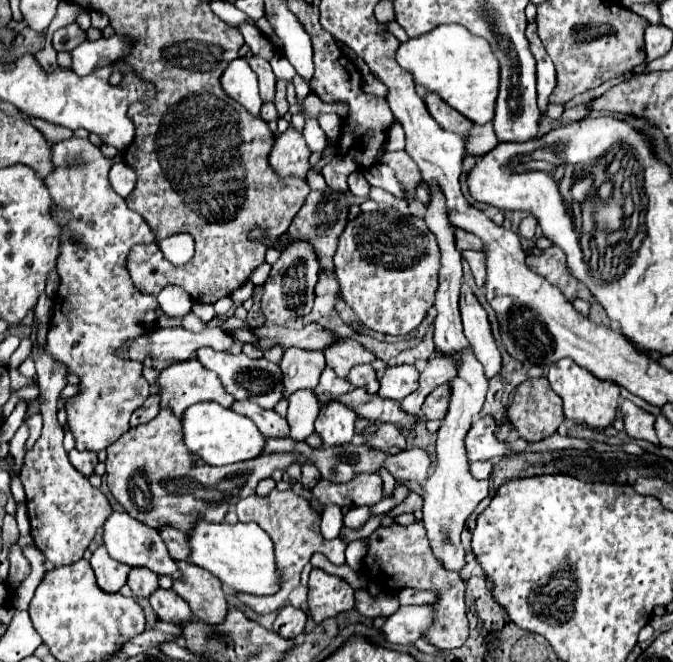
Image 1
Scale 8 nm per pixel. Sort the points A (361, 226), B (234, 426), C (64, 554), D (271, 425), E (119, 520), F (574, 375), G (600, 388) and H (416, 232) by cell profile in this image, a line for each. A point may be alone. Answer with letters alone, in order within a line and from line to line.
A H
B
C
D
E
F G

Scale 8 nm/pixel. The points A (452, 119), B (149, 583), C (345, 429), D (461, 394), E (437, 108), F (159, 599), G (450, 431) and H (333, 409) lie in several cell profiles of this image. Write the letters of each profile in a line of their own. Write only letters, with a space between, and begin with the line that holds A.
A E
B
C H
D G
F

